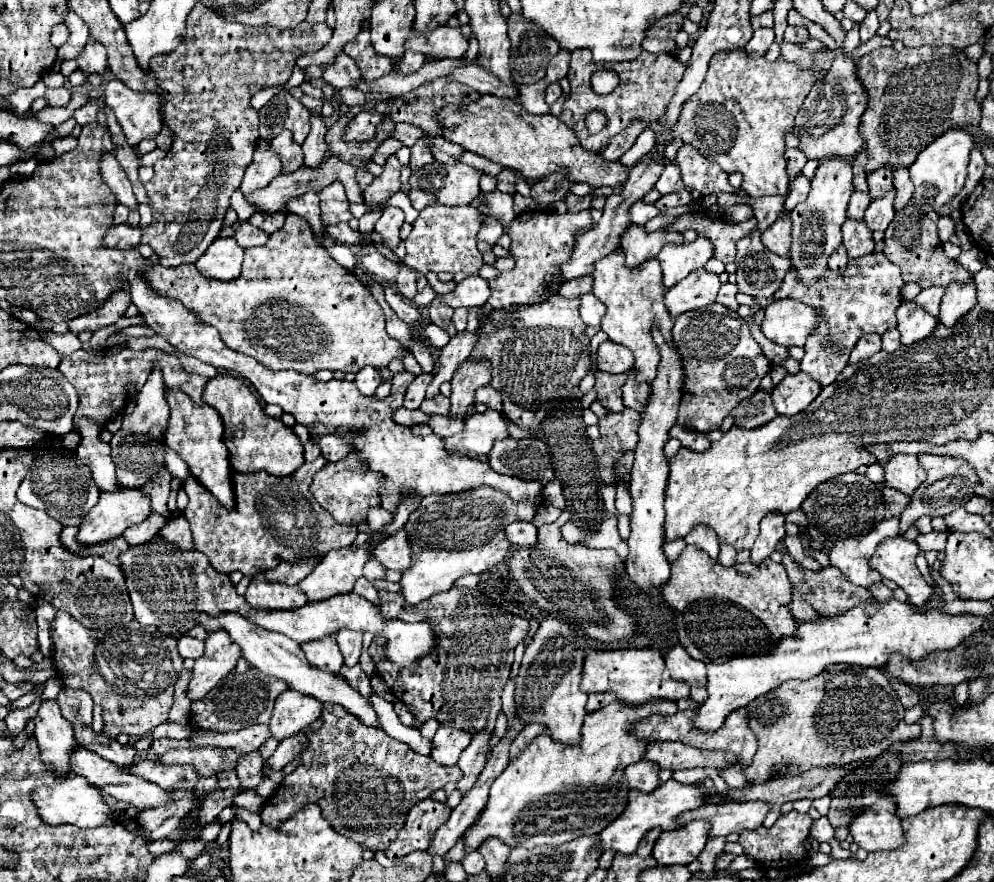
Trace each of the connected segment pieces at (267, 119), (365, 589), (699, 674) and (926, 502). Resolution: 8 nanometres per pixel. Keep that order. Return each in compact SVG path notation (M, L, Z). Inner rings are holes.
M288 90L272 96L272 100L258 114L262 140L272 140L282 130L290 130L294 134L294 140L302 144L310 132L310 112L300 100L292 98Z
M362 576L356 580L356 586L354 586L354 592L360 594L362 598L368 598L368 602L372 604L380 604L380 598L378 598L378 590Z
M676 644L666 654L666 668L670 670L672 678L688 682L692 686L692 700L702 704L708 698L706 692L706 664L688 656L682 644Z
M924 454L924 456L918 456L918 460L920 460L920 466L928 470L928 478L916 488L916 492L910 498L910 506L900 514L900 536L924 514L932 516L932 518L946 516L950 512L954 512L956 508L964 506L974 496L974 486L978 482L976 472L962 458Z

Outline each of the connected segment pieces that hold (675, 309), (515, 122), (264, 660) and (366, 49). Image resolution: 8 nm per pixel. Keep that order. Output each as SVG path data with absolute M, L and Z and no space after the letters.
M700 268L688 274L688 278L678 282L676 286L672 286L664 296L664 304L672 314L672 318L678 318L682 312L714 304L718 290L720 290L718 276Z
M480 96L476 102L470 102L470 104L448 104L448 106L442 106L438 110L438 126L442 128L442 136L446 140L460 144L468 152L484 156L490 162L496 162L500 166L508 166L508 168L516 170L518 174L522 174L524 178L536 180L536 178L544 178L552 172L560 172L564 176L568 176L572 182L586 182L594 188L600 188L600 186L614 188L614 186L624 184L628 180L630 170L624 164L608 162L600 154L584 152L576 134L572 130L568 130L568 126L560 118L556 118L552 114L544 114L544 116L530 114L516 100L496 98L496 96Z
M234 612L232 614L220 614L218 618L210 618L208 614L202 614L200 626L204 626L208 632L214 632L218 628L228 630L228 634L232 636L232 640L240 644L242 656L250 664L254 664L262 674L282 678L282 680L286 680L290 684L292 690L298 690L298 692L308 694L308 696L314 696L320 702L332 702L332 704L342 706L352 716L356 716L364 726L376 726L376 728L380 728L380 720L378 720L378 714L374 712L372 704L358 690L354 690L344 678L340 678L338 674L332 674L332 672L326 672L326 670L316 670L308 662L308 658L302 652L300 644L292 642L288 636L268 632L268 630L252 624L248 618L240 618L240 614L234 614Z
M364 26L360 30L360 34L356 36L356 40L352 40L352 42L348 42L348 46L344 46L344 52L354 58L356 66L360 68L360 72L364 74L366 80L382 78L382 76L390 74L390 70L392 70L390 58L378 56L374 52L372 42L370 42L370 30L368 30L368 26Z

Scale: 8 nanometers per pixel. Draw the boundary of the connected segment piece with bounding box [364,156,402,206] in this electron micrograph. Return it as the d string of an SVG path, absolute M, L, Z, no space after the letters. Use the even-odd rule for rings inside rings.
M390 156L384 164L382 176L374 178L374 182L364 190L364 200L368 206L382 206L392 194L400 190L400 168L402 164L398 158Z

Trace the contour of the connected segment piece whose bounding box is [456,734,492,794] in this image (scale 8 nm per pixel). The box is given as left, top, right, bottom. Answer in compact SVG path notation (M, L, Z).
M476 734L476 736L472 736L470 746L462 752L462 756L458 760L458 766L464 772L464 776L456 784L456 788L462 794L466 794L474 786L474 782L480 776L482 768L486 766L486 756L490 752L490 746L488 746L490 738L492 738L492 734Z

